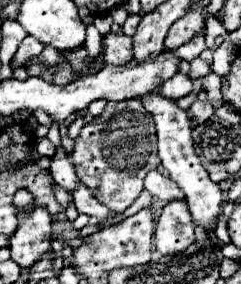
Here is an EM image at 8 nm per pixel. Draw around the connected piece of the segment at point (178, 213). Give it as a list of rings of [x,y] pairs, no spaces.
[[[171,200],[163,206],[155,226],[155,246],[165,254],[179,254],[195,242],[193,222],[183,200]]]

